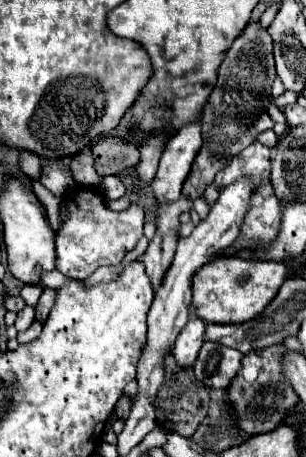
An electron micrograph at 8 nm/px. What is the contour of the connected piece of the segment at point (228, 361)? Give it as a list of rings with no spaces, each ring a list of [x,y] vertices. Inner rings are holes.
[[[206,341],[194,363],[196,379],[212,389],[226,389],[240,369],[242,353],[236,349]]]

